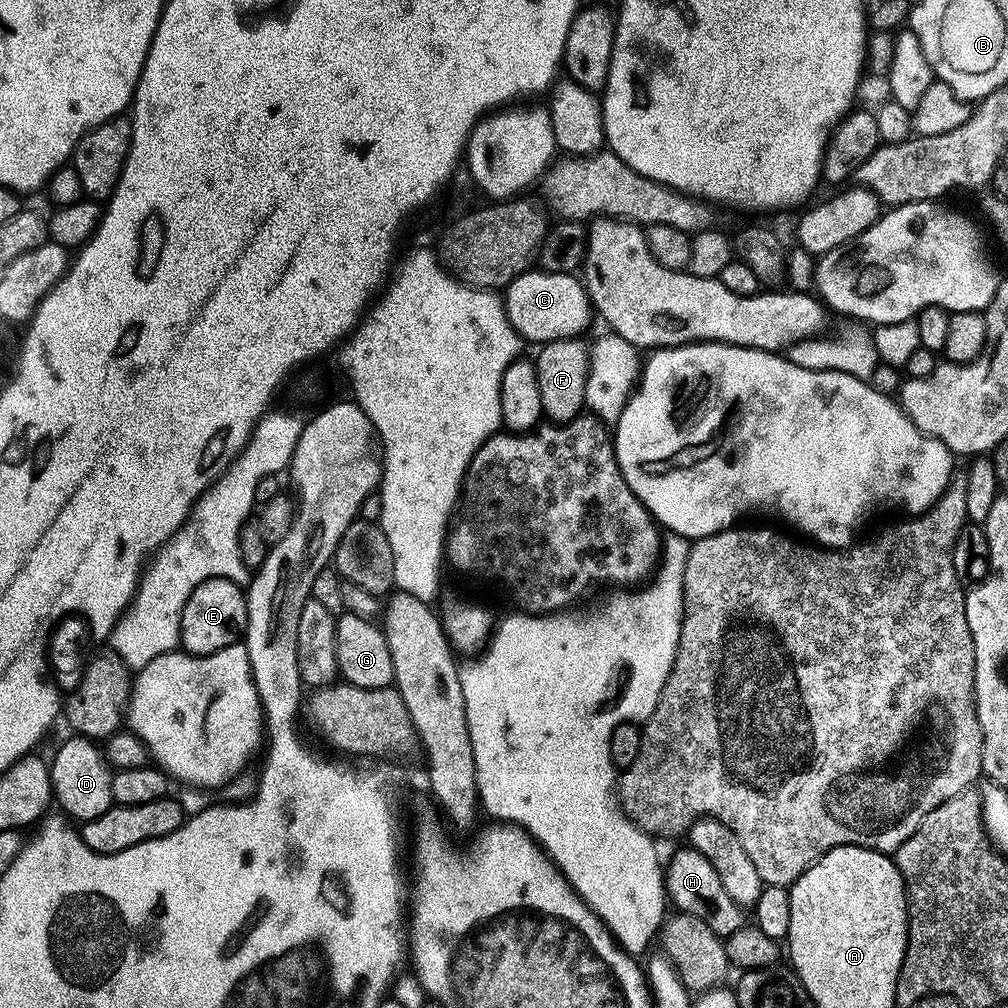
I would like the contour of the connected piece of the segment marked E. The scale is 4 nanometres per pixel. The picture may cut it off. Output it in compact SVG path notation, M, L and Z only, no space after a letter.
M214 578L202 582L190 594L180 619L180 643L183 651L194 656L209 656L231 644L241 643L248 628L248 601L243 587L229 580Z

